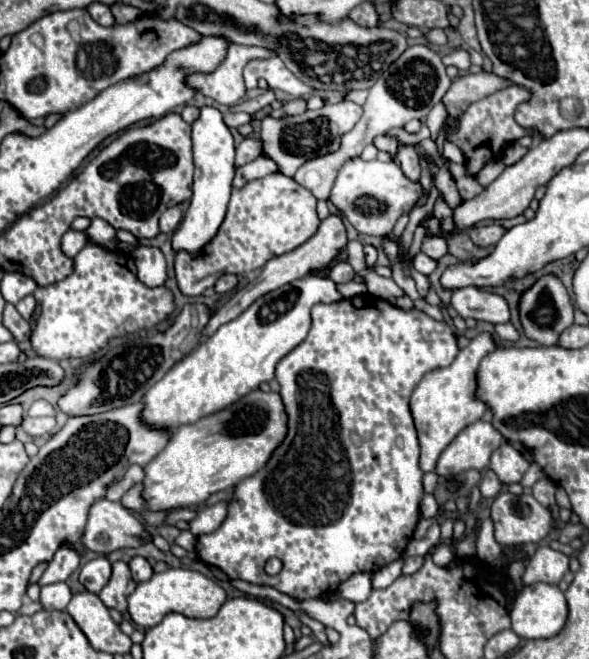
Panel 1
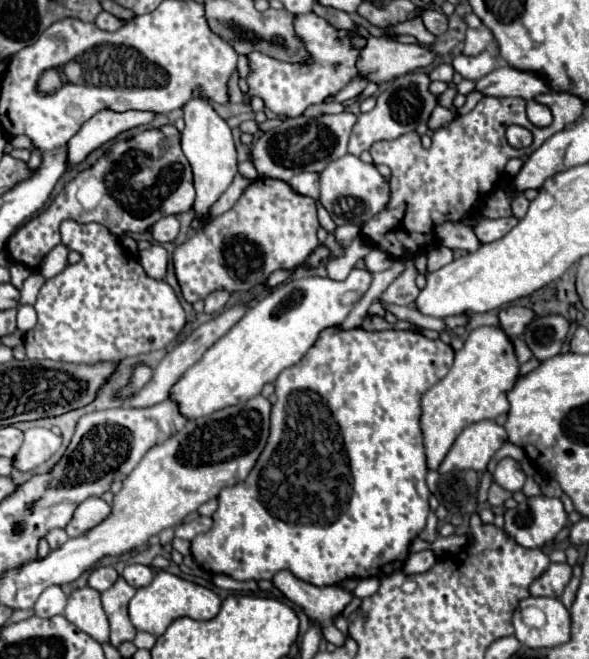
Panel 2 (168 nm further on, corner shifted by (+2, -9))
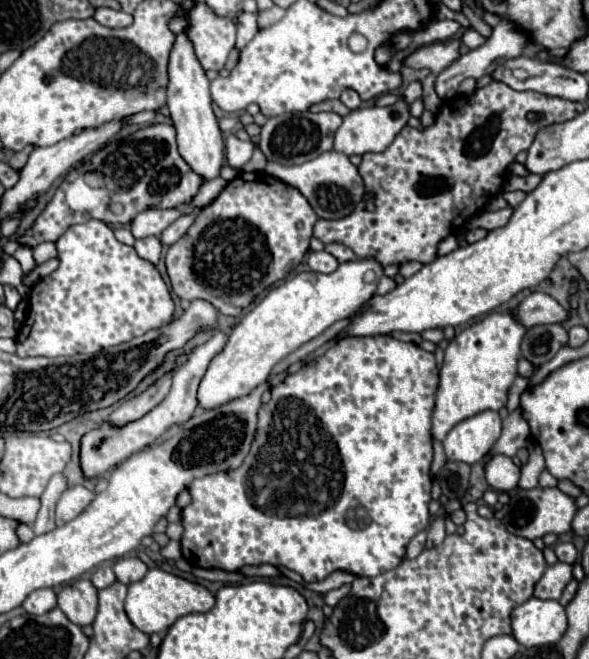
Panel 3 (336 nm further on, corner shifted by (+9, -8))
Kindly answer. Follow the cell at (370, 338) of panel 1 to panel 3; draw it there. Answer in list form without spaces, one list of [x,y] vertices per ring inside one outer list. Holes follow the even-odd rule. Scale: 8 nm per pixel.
[[[364,337],[364,339],[342,339],[330,347],[322,357],[318,357],[308,367],[300,369],[294,375],[288,375],[280,385],[272,389],[270,403],[262,405],[258,411],[256,437],[252,441],[250,453],[238,469],[220,471],[216,475],[206,475],[194,479],[188,487],[192,503],[182,509],[182,555],[190,565],[196,567],[214,567],[224,571],[238,571],[244,565],[284,565],[304,581],[314,583],[326,579],[334,571],[346,571],[356,577],[376,577],[384,571],[398,567],[406,555],[406,545],[410,539],[430,525],[430,465],[432,465],[432,409],[438,387],[438,369],[434,355],[424,351],[414,343],[404,343],[394,337]]]

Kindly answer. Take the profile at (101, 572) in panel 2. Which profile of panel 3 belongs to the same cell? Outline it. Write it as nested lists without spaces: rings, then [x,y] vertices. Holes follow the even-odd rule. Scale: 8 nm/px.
[[[102,565],[102,567],[98,567],[98,569],[92,573],[90,581],[94,583],[94,587],[104,589],[104,587],[108,587],[108,585],[112,585],[112,583],[116,581],[116,575],[114,575],[114,571],[112,571],[110,565]]]

